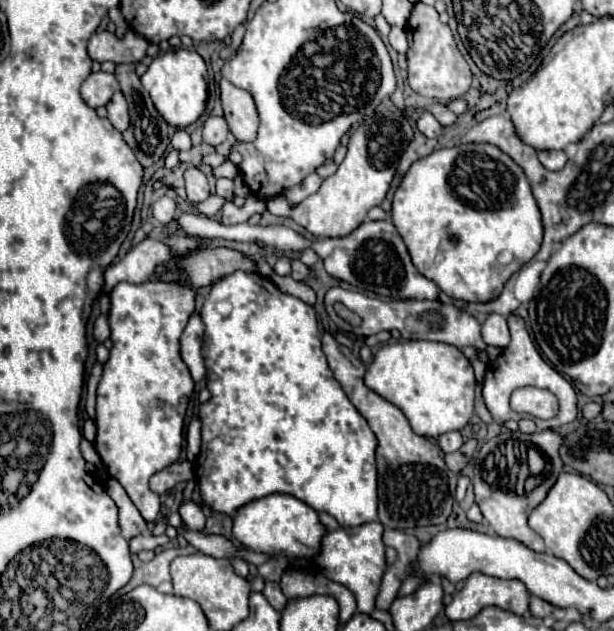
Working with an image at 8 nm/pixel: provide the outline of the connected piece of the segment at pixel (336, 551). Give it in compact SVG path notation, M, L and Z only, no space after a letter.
M380 522L328 532L322 540L322 552L316 558L324 576L346 586L356 596L357 612L370 614L376 608L376 596L380 592L380 582L386 572L386 548L382 542L382 532L384 526Z

